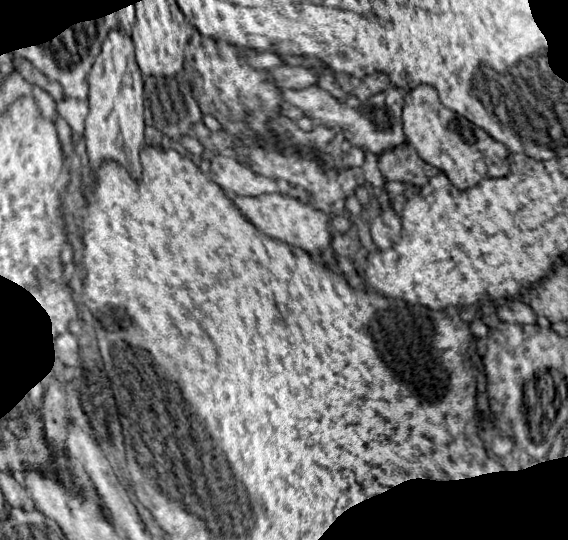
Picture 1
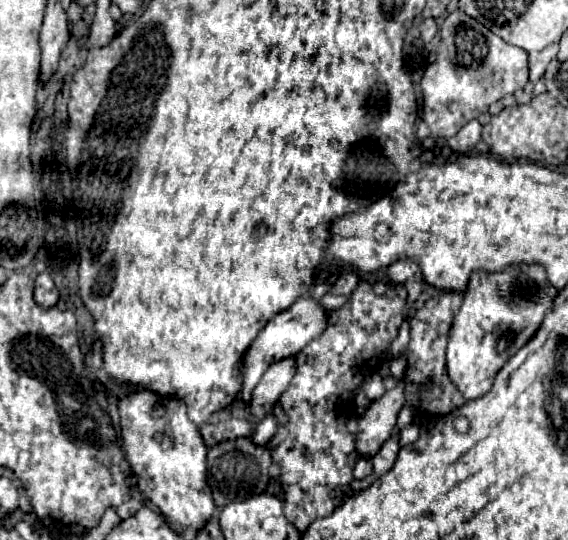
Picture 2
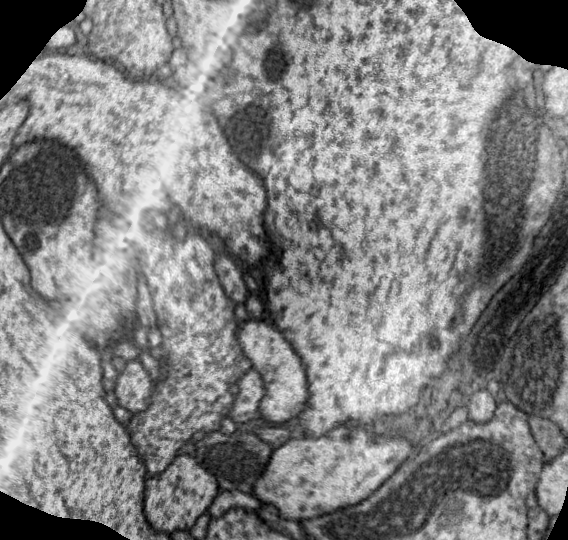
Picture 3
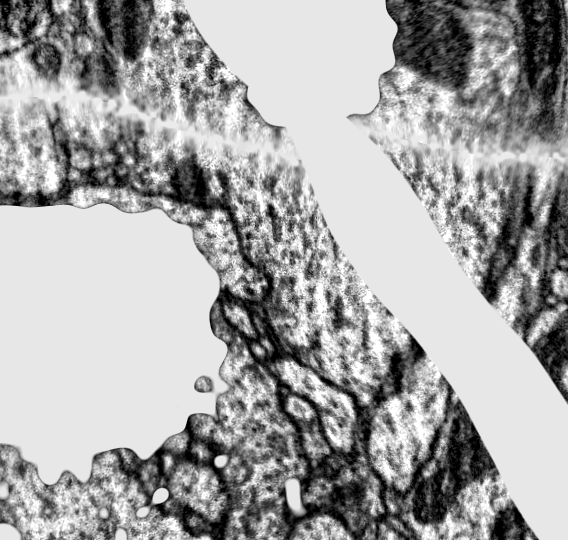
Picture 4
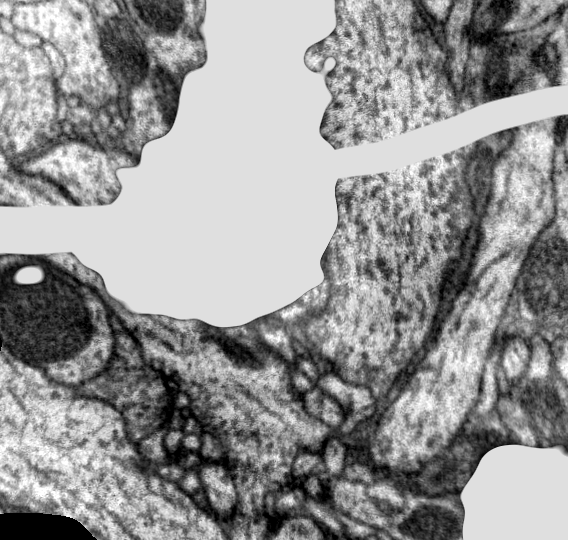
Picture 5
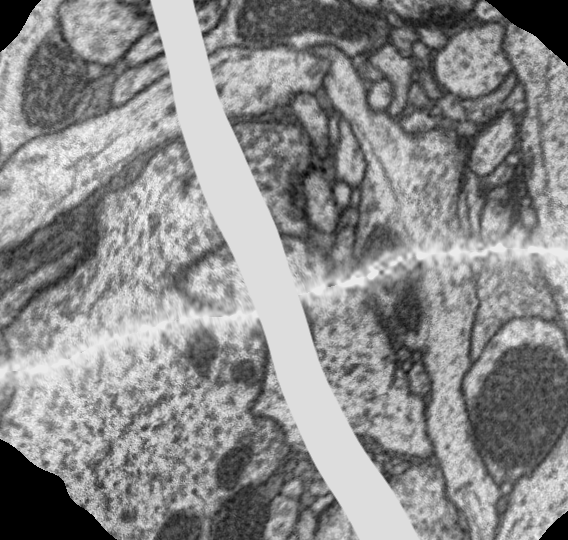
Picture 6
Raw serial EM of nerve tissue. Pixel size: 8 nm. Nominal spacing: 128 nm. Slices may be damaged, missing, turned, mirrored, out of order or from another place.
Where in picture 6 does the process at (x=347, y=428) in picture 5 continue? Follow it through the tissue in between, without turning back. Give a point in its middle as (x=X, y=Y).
(x=308, y=111)

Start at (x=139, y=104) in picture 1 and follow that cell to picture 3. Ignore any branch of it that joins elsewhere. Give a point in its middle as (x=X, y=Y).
(x=314, y=473)

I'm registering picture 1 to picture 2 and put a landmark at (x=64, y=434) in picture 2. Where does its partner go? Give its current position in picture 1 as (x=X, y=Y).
(x=33, y=200)

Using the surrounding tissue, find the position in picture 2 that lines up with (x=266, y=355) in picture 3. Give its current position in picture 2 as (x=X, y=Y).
(x=272, y=350)

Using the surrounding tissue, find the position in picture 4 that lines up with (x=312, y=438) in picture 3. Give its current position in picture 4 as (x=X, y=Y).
(x=374, y=430)

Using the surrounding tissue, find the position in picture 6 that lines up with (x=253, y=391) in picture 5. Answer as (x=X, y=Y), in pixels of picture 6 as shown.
(x=401, y=238)

